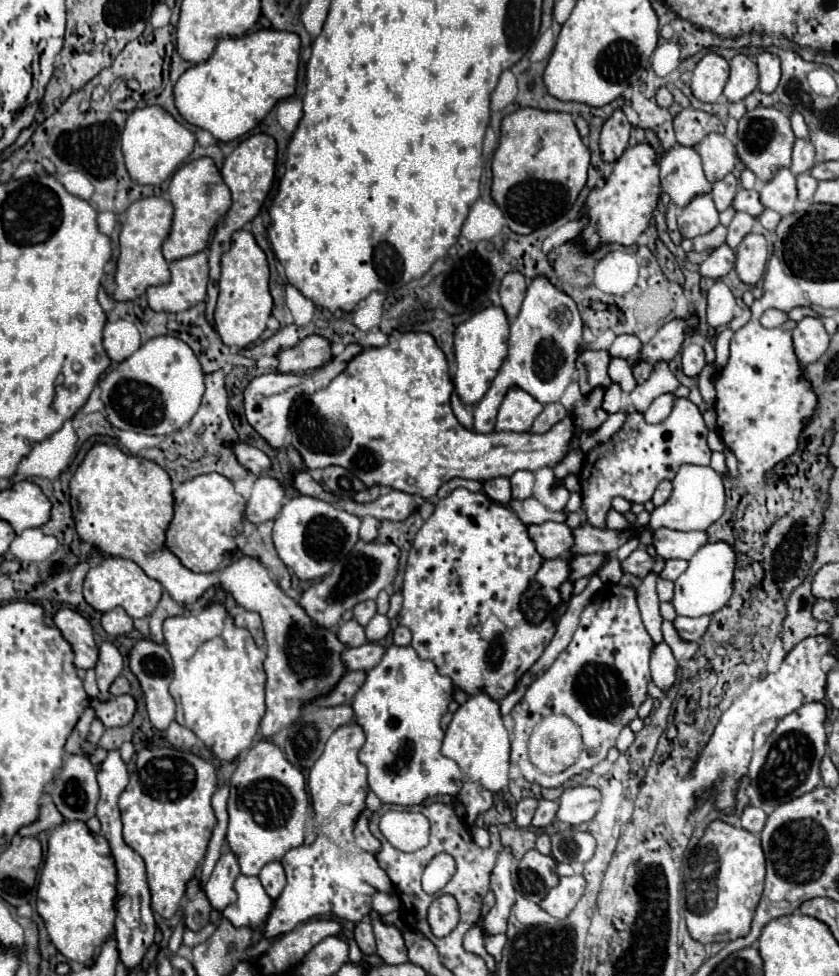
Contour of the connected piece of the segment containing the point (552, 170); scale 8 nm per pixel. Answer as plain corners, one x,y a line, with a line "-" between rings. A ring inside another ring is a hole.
520,108
502,120
500,144
492,158
492,198
500,206
506,226
516,234
532,234
534,230
548,226
562,218
586,184
586,172
590,166
590,150
584,146
574,120
564,112
546,112
538,108

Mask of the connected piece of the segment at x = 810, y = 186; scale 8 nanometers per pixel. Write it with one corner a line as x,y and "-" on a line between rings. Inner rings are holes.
808,172
798,174
798,176
796,176
796,182
798,182
798,198
800,198
800,200
812,200
818,182
816,182

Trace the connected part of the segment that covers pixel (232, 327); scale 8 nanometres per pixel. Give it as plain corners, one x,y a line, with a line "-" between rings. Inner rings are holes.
238,230
232,234
232,246
222,254
222,278
220,278
220,296
216,304
216,330
226,346
244,348
260,338
266,330
266,320
272,314
272,296
268,290
268,260
264,250
256,244
252,232

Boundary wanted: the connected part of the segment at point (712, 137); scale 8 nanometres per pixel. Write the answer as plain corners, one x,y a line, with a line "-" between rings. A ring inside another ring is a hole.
718,132
708,134
700,144
696,144
696,152
702,156
704,174
708,182
716,182
730,174
736,166
736,150
734,144

